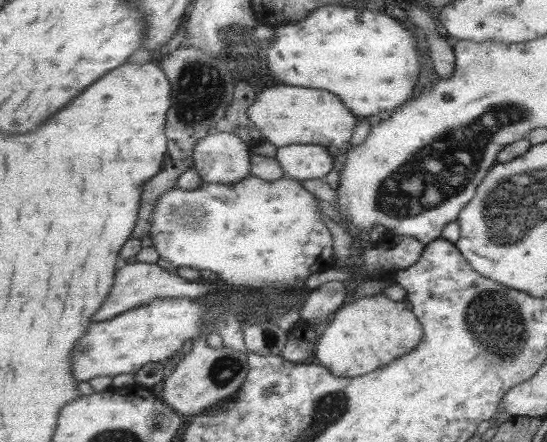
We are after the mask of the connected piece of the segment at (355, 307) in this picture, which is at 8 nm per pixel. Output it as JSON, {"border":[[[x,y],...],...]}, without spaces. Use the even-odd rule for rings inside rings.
{"border":[[[382,292],[345,301],[318,331],[313,355],[334,377],[353,378],[372,372],[414,349],[422,330],[405,300],[392,301]]]}

